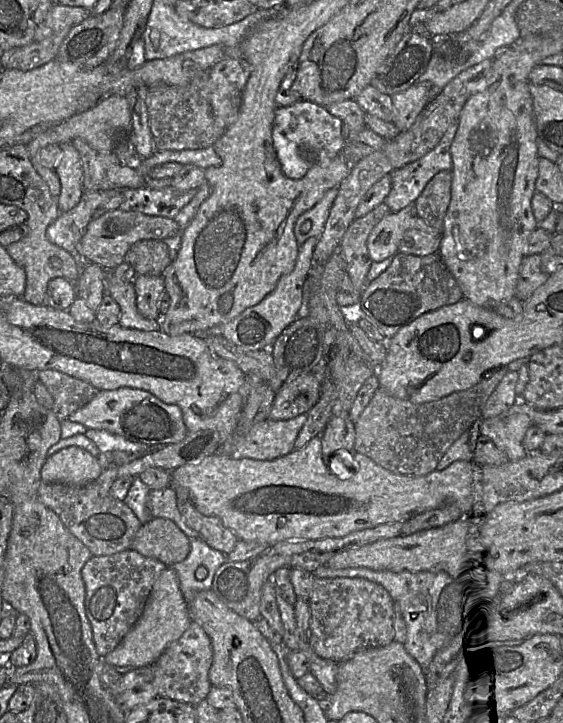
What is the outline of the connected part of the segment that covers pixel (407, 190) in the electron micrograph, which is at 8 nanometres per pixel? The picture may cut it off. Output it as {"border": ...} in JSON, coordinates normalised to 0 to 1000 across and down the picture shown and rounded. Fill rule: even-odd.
{"border":[[[813,169],[803,170],[780,198],[751,217],[728,224],[693,239],[696,257],[682,281],[694,293],[735,282],[760,252],[782,237],[803,237],[805,224],[799,203],[813,178]]]}

